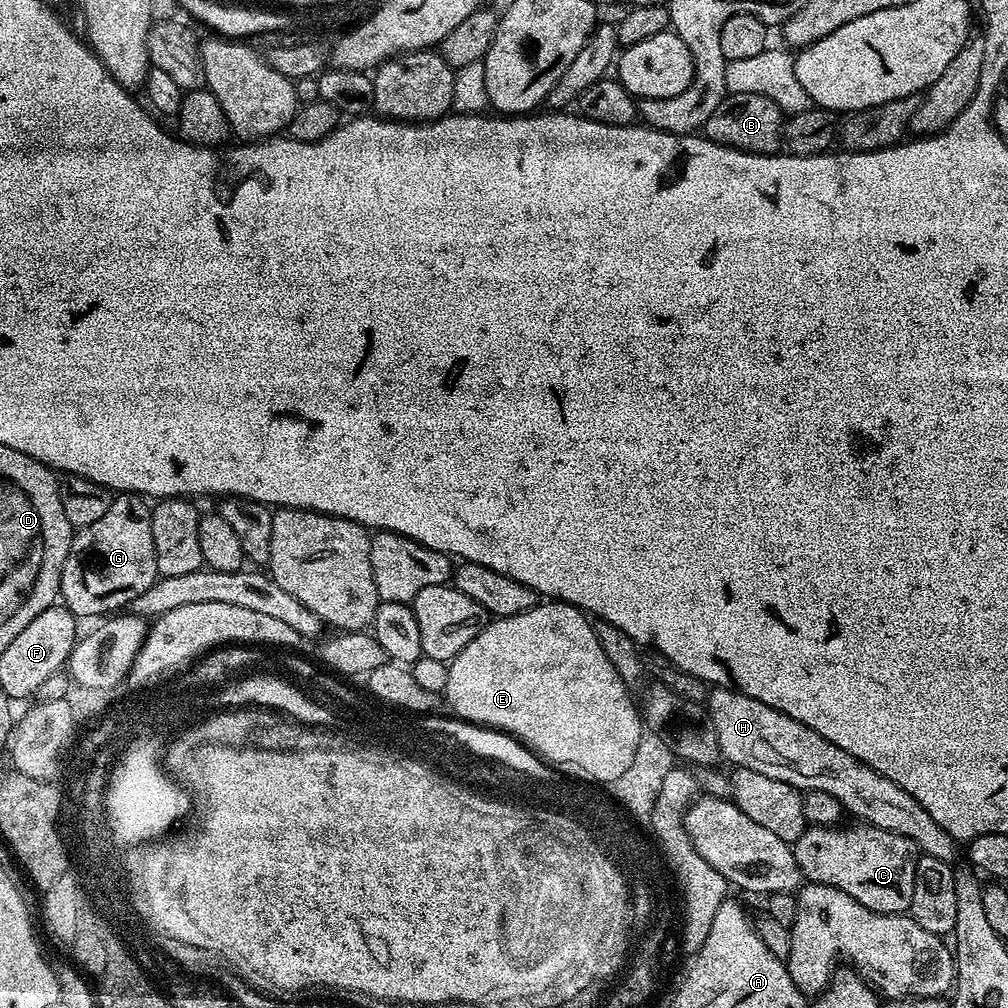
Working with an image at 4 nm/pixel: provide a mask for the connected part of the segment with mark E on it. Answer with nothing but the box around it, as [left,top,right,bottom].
[443,602,642,780]

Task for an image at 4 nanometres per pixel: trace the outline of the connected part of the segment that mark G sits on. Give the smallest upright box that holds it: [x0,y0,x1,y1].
[59,494,157,618]

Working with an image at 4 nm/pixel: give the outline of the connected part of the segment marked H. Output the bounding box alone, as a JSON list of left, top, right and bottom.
[706,687,957,864]

